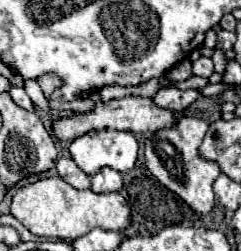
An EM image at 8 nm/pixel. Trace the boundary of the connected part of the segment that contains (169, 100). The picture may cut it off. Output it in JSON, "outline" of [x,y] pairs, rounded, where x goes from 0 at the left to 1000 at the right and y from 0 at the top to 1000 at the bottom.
{"outline":[[[693,347],[660,359],[635,402],[656,426],[755,450],[830,386],[813,355],[743,359],[726,347]]]}

